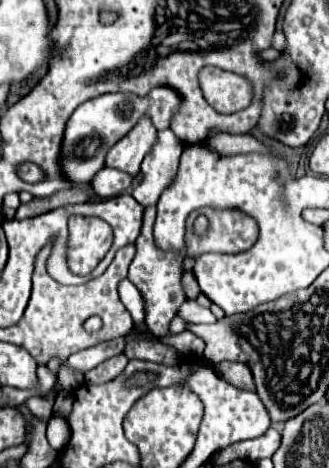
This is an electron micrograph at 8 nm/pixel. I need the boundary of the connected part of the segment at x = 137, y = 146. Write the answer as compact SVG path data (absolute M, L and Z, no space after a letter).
M142 118L136 128L132 128L106 156L106 166L118 168L135 177L135 172L140 172L140 165L148 150L156 142L156 128L148 118Z

